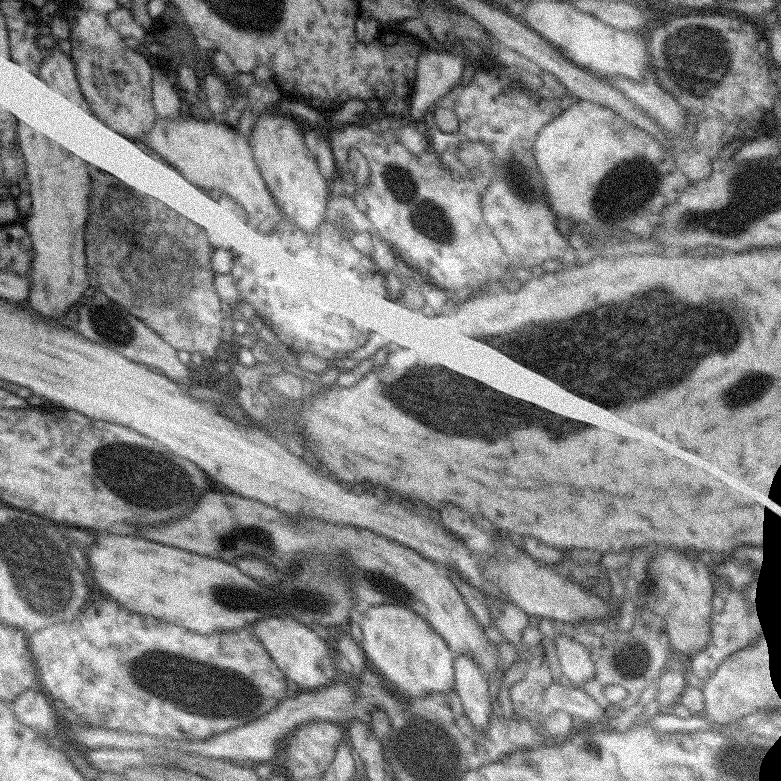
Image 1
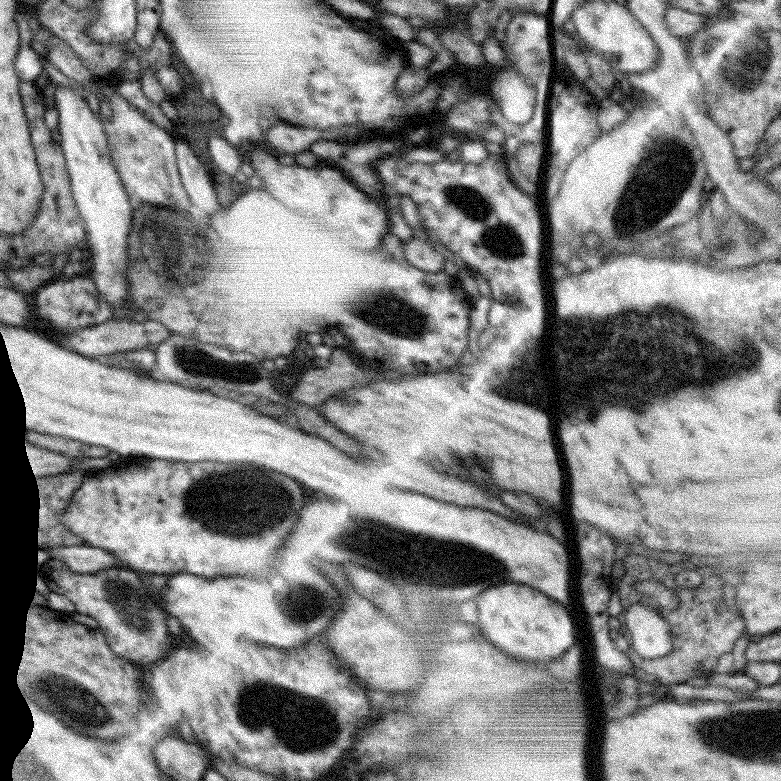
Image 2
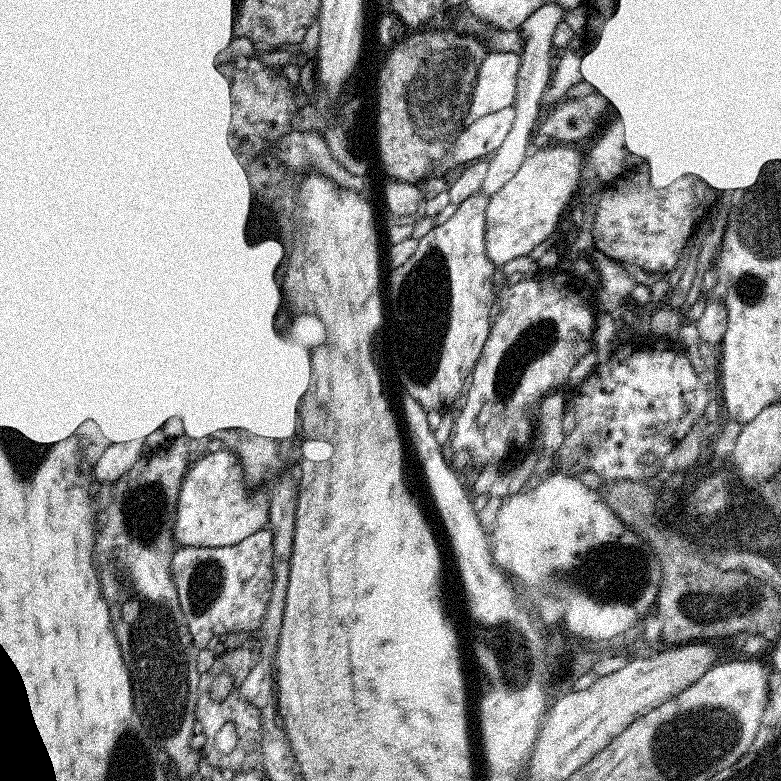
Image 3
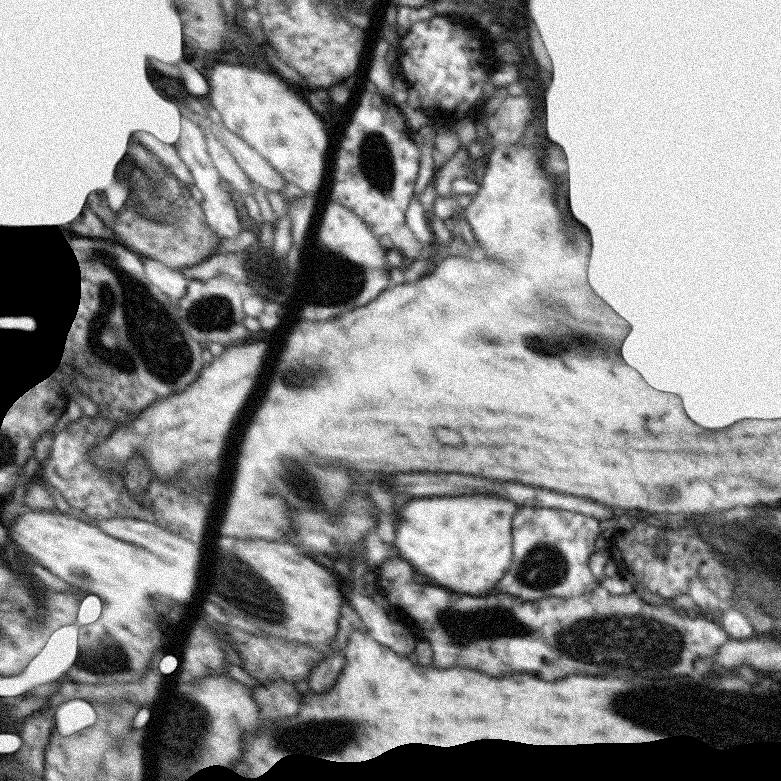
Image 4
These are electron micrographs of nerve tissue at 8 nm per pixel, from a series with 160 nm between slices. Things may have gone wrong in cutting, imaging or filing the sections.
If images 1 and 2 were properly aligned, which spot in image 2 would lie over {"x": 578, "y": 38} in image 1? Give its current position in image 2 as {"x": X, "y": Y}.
{"x": 628, "y": 45}

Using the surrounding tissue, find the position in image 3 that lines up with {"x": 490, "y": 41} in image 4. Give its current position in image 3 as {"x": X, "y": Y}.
{"x": 673, "y": 433}

